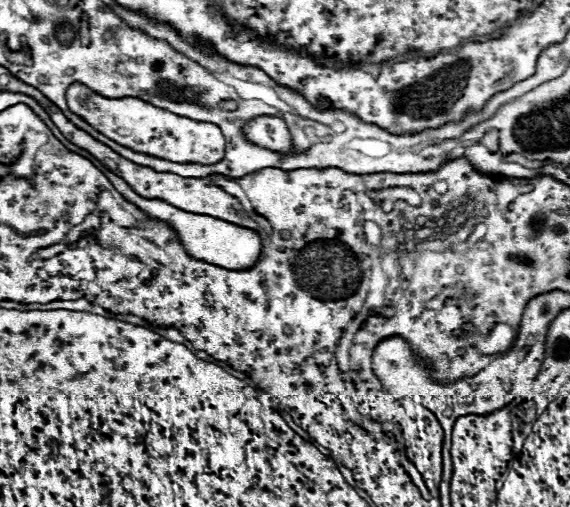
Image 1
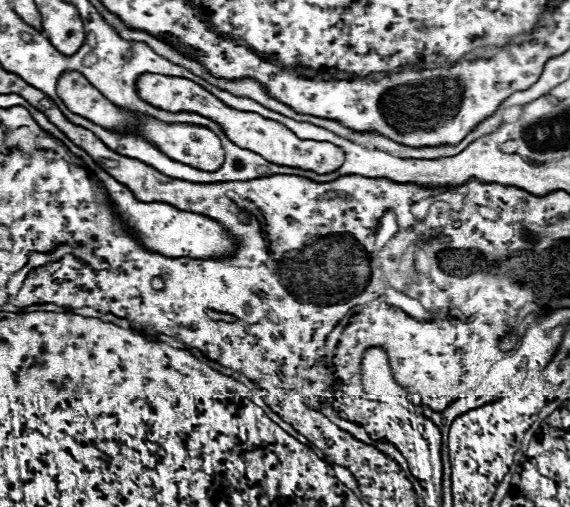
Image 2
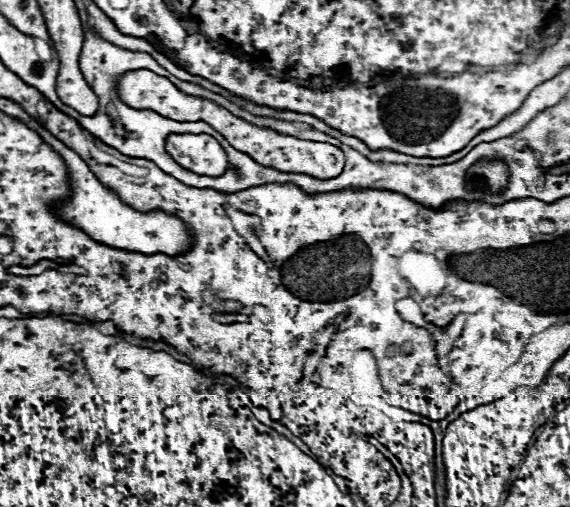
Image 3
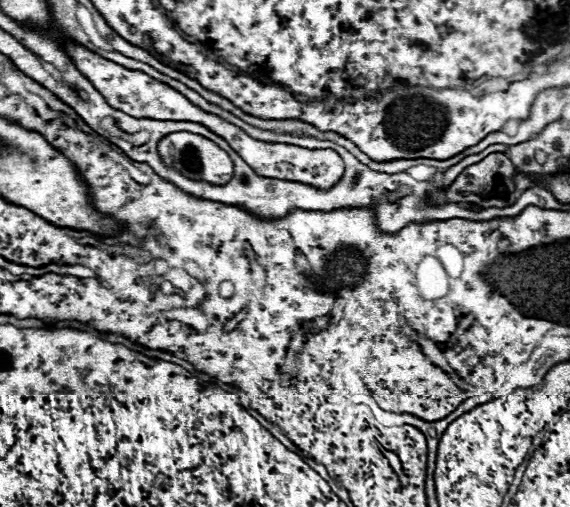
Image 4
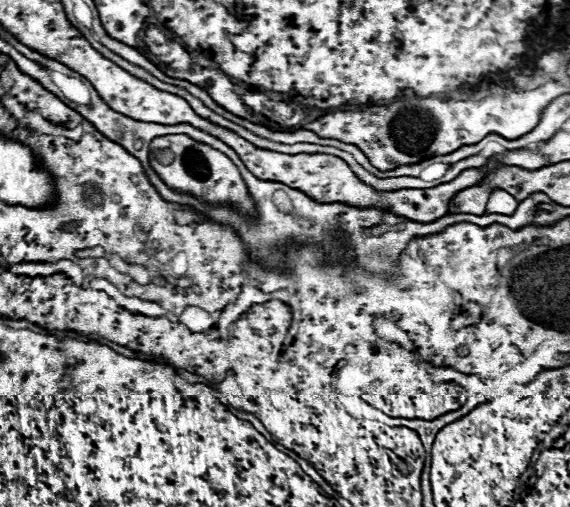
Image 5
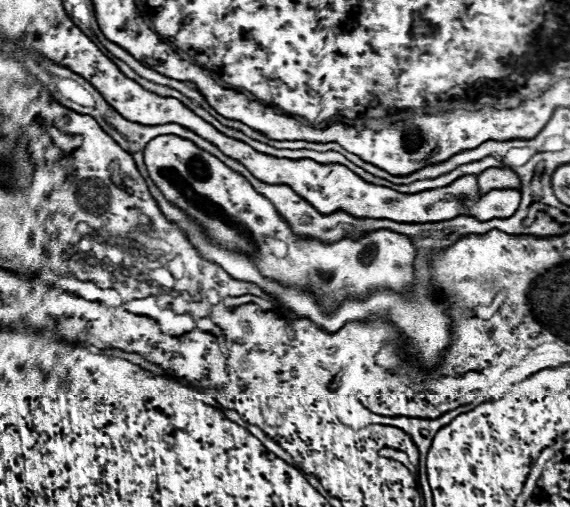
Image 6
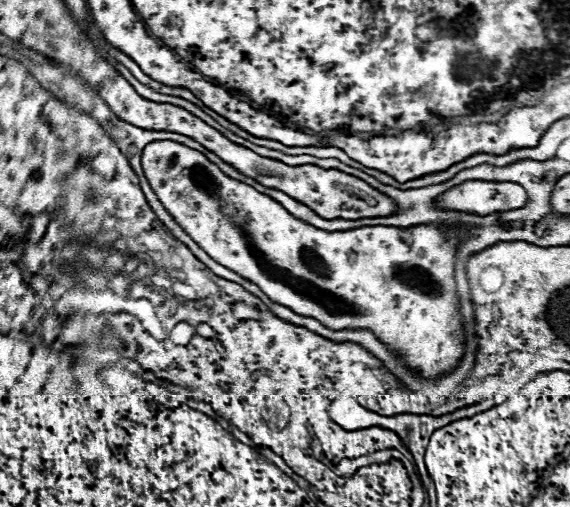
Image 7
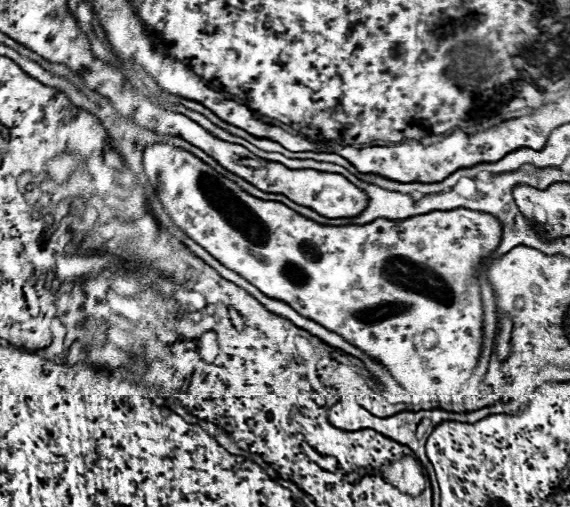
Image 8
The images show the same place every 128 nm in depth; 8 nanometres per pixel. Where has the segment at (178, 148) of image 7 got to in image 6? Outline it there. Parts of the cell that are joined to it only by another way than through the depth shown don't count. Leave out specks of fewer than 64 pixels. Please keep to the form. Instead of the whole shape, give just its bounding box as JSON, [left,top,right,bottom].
[144,134,416,310]

